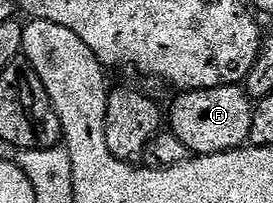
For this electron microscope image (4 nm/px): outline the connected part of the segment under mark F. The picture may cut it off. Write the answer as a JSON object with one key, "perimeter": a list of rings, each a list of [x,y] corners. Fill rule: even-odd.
{"perimeter":[[[241,85],[191,90],[179,93],[177,97],[170,106],[170,114],[168,110],[168,130],[191,155],[227,154],[249,143],[254,111],[251,99],[247,98]]]}

